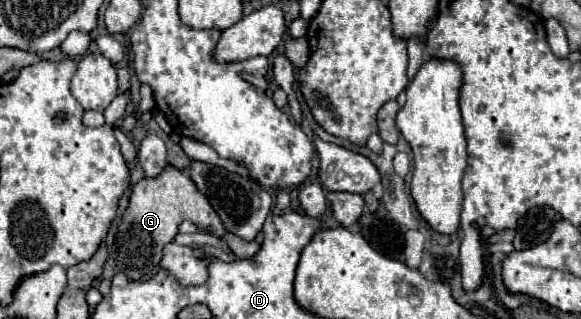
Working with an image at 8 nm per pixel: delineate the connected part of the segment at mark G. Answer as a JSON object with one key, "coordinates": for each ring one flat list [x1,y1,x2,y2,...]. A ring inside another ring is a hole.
{"coordinates":[[166,166,158,178,144,178,140,180,130,196,130,204,122,216,122,224,114,236,114,260,120,272,124,272,130,280,144,282,150,280,156,272,160,272,160,258,162,248,174,240,178,234,178,226,190,220,196,226,202,226,216,238,224,236,224,226,206,200,194,186,194,182,184,176,178,168]]}

